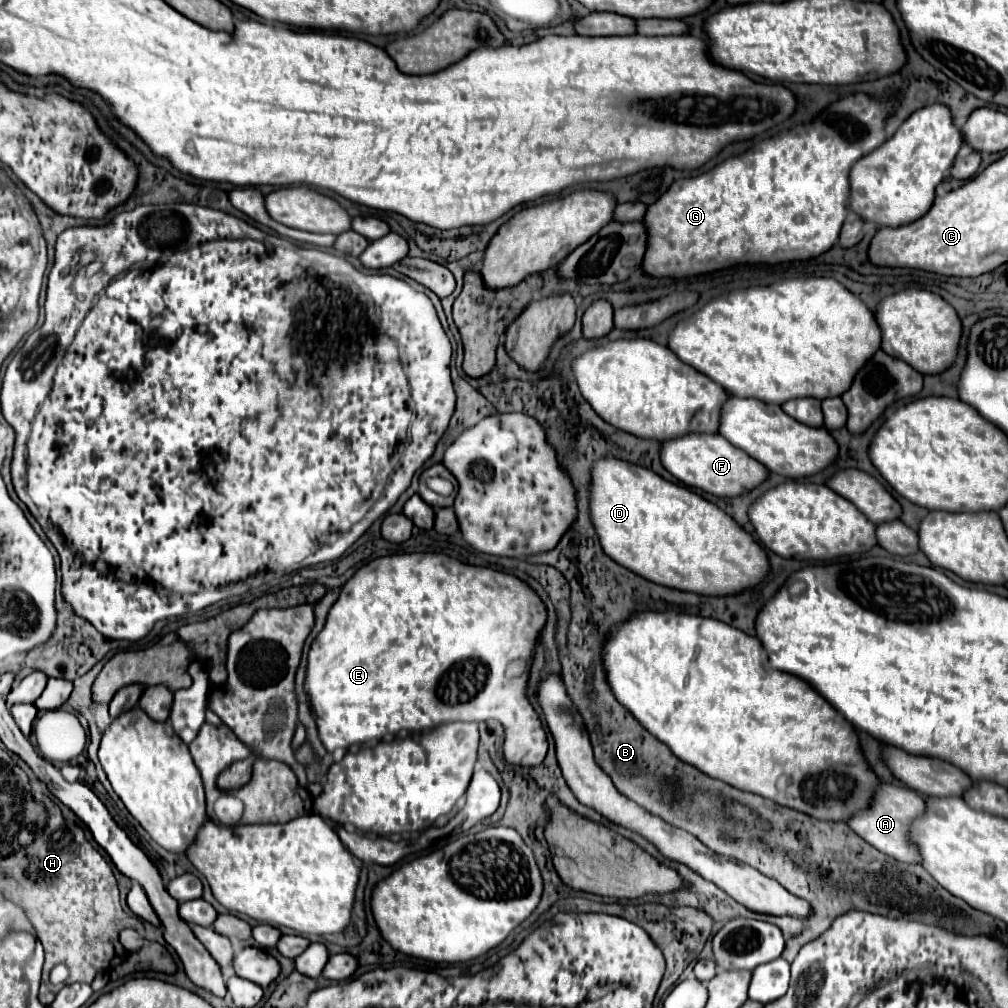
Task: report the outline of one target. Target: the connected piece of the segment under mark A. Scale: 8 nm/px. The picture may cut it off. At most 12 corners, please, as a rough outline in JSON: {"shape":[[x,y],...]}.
{"shape":[[882,783],[868,811],[848,821],[862,839],[902,863],[922,863],[910,823],[926,803]]}

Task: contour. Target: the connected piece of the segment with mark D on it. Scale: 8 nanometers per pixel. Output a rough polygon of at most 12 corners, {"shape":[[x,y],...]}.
{"shape":[[592,467],[602,549],[640,577],[736,595],[768,573],[730,515],[650,469]]}

